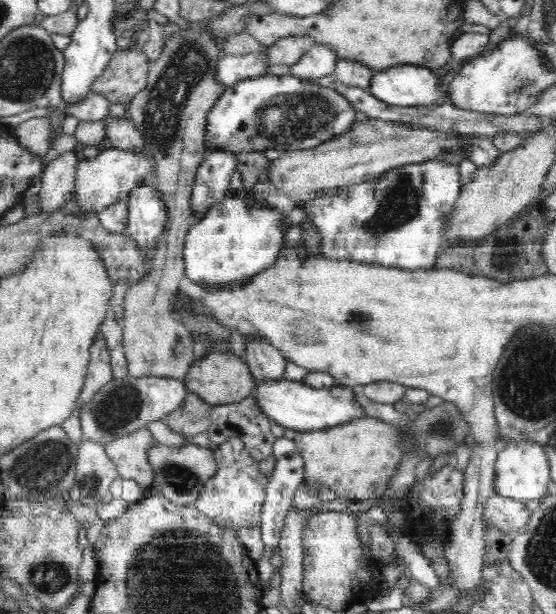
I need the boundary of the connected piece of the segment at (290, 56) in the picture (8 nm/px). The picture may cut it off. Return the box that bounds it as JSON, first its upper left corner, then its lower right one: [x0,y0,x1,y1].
[268,34,315,66]

